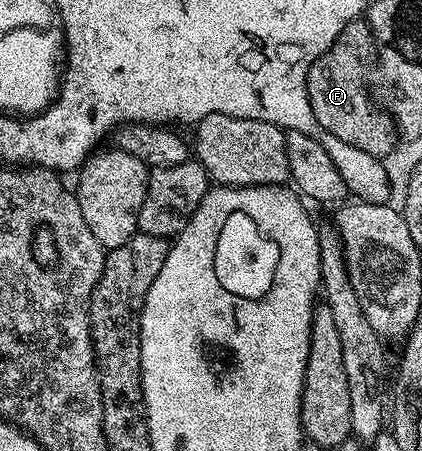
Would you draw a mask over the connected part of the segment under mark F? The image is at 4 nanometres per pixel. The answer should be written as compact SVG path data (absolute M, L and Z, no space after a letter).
M358 20L347 24L347 28L339 32L335 44L311 64L307 76L307 92L319 124L327 132L331 132L331 136L339 136L339 140L385 160L396 148L397 142L399 143L399 131L392 117L385 117L379 110L373 112L365 88L365 73L369 70L369 61L372 60L373 54L375 58L377 53L373 27L368 21Z

